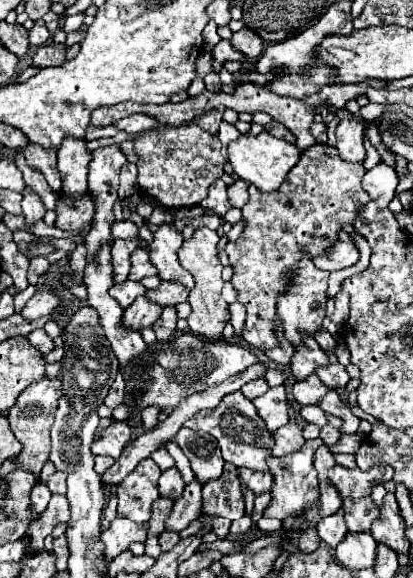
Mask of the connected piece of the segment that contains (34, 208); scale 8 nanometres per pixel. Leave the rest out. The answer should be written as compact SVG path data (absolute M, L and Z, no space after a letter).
M28 186L22 192L22 214L26 216L28 224L34 224L36 220L42 220L46 210L44 210L44 202L40 202L40 196L34 194L32 190L28 190Z

